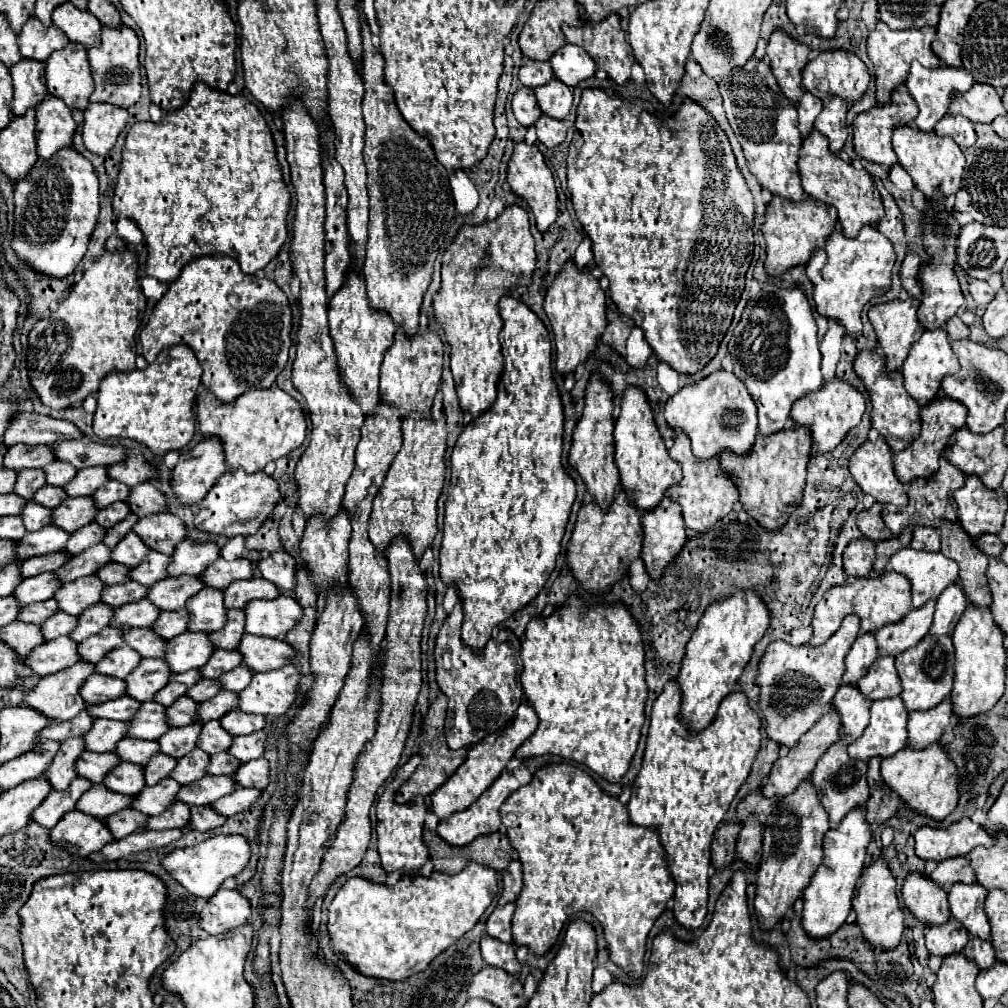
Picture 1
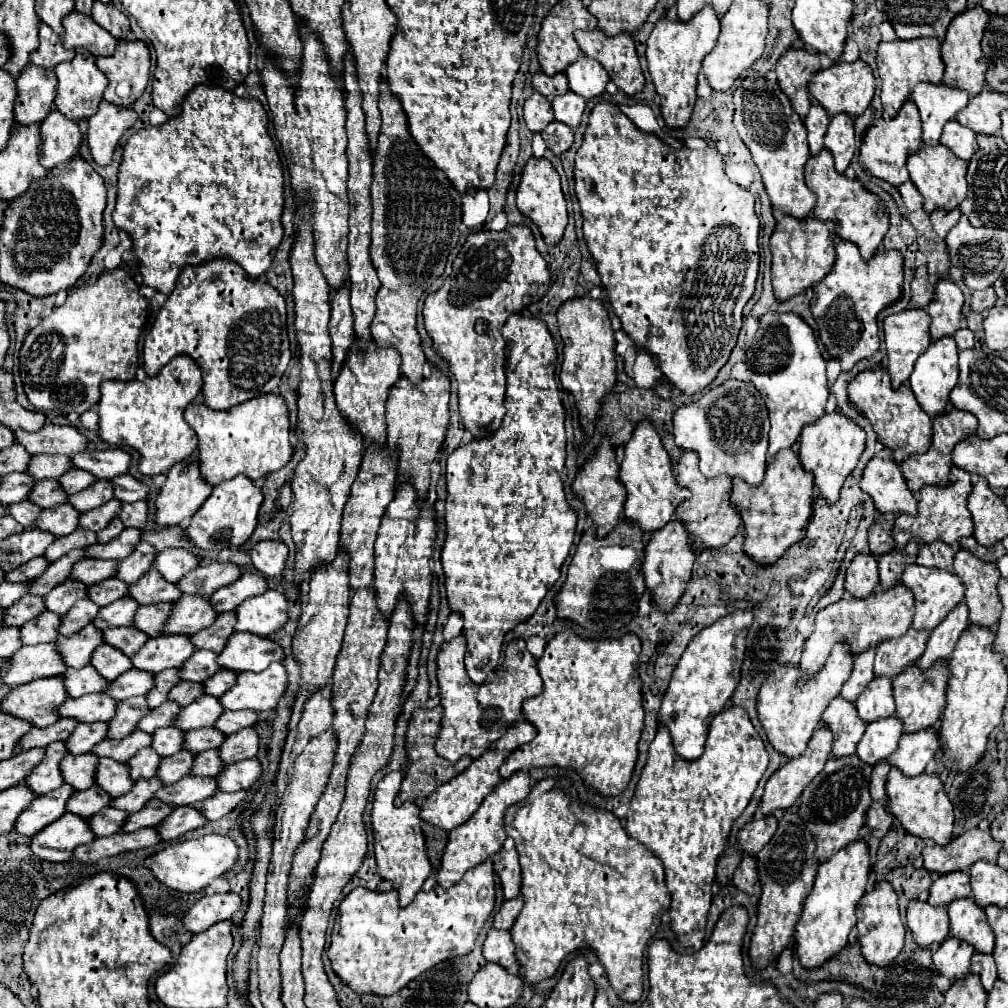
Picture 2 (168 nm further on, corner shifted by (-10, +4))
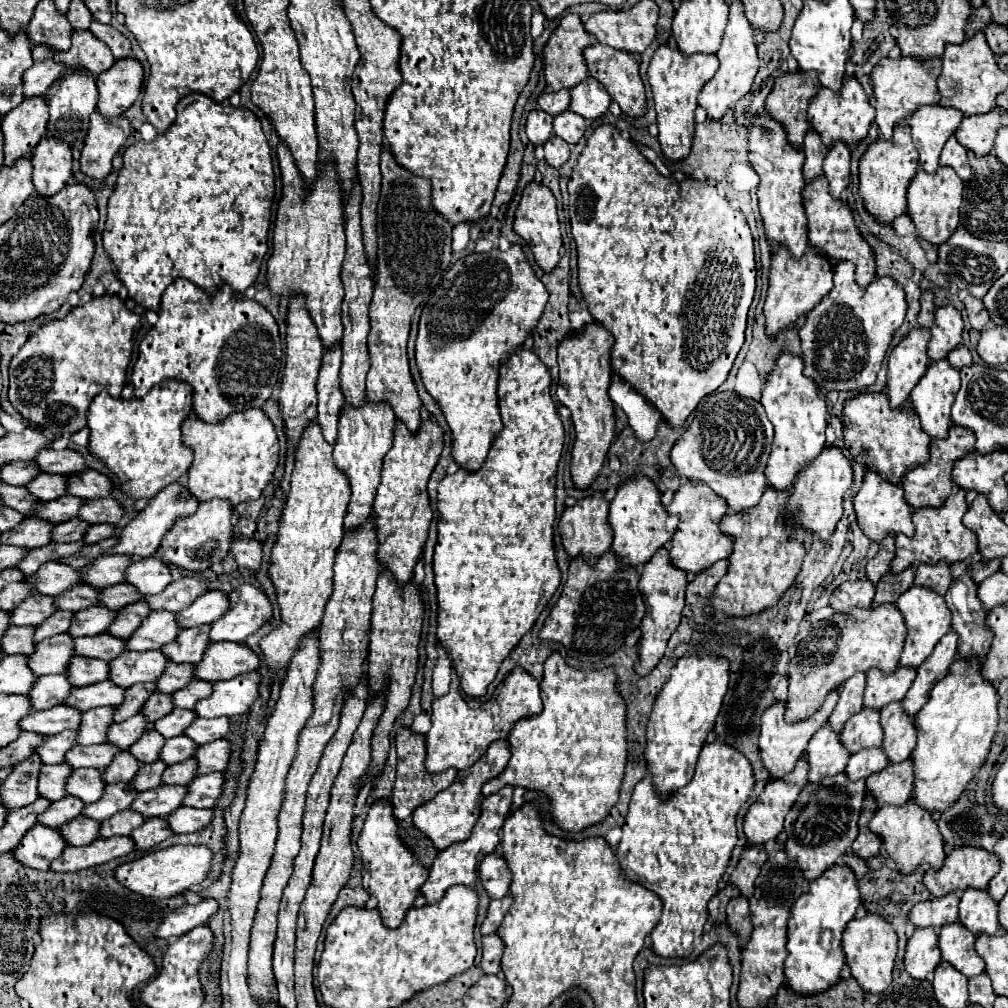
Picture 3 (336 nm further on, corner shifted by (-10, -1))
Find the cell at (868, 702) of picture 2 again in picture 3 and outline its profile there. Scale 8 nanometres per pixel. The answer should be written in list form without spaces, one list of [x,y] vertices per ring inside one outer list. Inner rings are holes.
[[[863,708],[845,722],[841,740],[849,748],[849,752],[855,754],[861,748],[881,746],[883,734],[885,732],[881,726],[881,712],[875,708]]]

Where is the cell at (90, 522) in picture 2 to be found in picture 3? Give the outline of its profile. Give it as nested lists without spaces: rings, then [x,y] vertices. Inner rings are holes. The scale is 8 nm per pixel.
[[[71,518],[67,522],[61,522],[53,530],[53,542],[81,542],[89,526],[91,524],[81,518]]]

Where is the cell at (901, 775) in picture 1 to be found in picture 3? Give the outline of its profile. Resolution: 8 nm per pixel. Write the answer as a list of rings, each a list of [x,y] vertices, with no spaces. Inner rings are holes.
[[[913,798],[907,800],[903,806],[883,806],[875,812],[869,828],[883,838],[883,846],[891,860],[895,860],[897,870],[909,874],[919,864],[927,864],[933,868],[941,868],[945,860],[943,852],[943,836],[939,832],[937,820],[929,810],[919,806]]]

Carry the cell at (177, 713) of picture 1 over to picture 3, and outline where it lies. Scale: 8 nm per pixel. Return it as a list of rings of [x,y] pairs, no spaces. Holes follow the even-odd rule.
[[[137,714],[125,722],[113,724],[113,728],[109,728],[109,742],[117,744],[119,748],[129,748],[133,742],[137,742],[145,732],[149,730],[149,720],[143,714]]]

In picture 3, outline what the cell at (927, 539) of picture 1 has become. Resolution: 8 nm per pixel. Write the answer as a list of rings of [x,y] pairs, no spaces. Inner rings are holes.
[[[941,560],[937,564],[921,564],[917,568],[915,584],[935,588],[935,592],[939,592],[939,594],[945,594],[945,588],[949,588],[951,582],[953,582],[953,576],[951,576],[949,564],[945,560]]]

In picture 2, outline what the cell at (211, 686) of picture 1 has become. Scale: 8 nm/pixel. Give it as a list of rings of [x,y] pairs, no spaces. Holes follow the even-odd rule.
[[[181,681],[173,691],[169,691],[169,701],[175,701],[179,707],[187,707],[193,703],[197,697],[203,695],[203,685],[201,683],[191,683],[191,681]]]

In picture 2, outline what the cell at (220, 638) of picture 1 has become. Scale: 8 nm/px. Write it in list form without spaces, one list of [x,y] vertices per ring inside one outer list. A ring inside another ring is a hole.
[[[221,613],[221,615],[217,615],[217,623],[213,623],[213,627],[195,633],[189,639],[197,649],[209,649],[213,653],[219,653],[225,647],[229,635],[235,633],[233,627],[235,627],[235,615]]]

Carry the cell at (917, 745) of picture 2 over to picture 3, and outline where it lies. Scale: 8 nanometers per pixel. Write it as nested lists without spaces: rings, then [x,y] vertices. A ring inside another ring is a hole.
[[[907,758],[897,764],[887,764],[883,772],[877,772],[867,778],[867,790],[877,798],[879,806],[883,804],[905,804],[913,794],[913,760]]]

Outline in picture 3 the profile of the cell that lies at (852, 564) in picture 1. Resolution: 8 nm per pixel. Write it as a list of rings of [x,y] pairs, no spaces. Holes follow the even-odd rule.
[[[871,580],[845,582],[835,588],[831,596],[831,606],[835,612],[849,612],[849,608],[869,608],[875,598],[875,584]]]

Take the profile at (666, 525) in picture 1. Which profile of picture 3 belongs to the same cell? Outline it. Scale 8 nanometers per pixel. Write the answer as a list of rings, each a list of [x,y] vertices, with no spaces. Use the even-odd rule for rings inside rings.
[[[659,548],[653,558],[643,566],[641,570],[641,592],[645,596],[645,602],[647,602],[647,612],[645,612],[645,618],[641,622],[641,640],[639,640],[639,662],[635,664],[635,670],[637,674],[645,676],[647,672],[651,672],[665,648],[667,648],[667,640],[669,636],[677,630],[679,622],[681,622],[681,612],[683,612],[683,606],[685,606],[685,588],[687,588],[687,572],[681,572],[681,568],[673,566],[671,560],[669,560],[669,552],[667,548]]]

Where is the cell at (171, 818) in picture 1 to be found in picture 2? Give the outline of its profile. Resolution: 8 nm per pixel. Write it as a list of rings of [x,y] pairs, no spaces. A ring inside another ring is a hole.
[[[151,799],[151,803],[147,803],[139,813],[129,815],[129,819],[125,821],[125,827],[121,827],[121,831],[135,831],[141,827],[155,827],[157,823],[161,823],[169,813],[173,811],[173,807]]]

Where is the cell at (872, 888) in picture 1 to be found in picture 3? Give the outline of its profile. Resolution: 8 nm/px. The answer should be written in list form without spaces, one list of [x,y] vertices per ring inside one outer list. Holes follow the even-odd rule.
[[[867,912],[863,918],[851,920],[843,932],[843,952],[851,966],[851,974],[857,978],[865,992],[877,994],[891,984],[893,962],[897,956],[897,934],[883,916]]]

